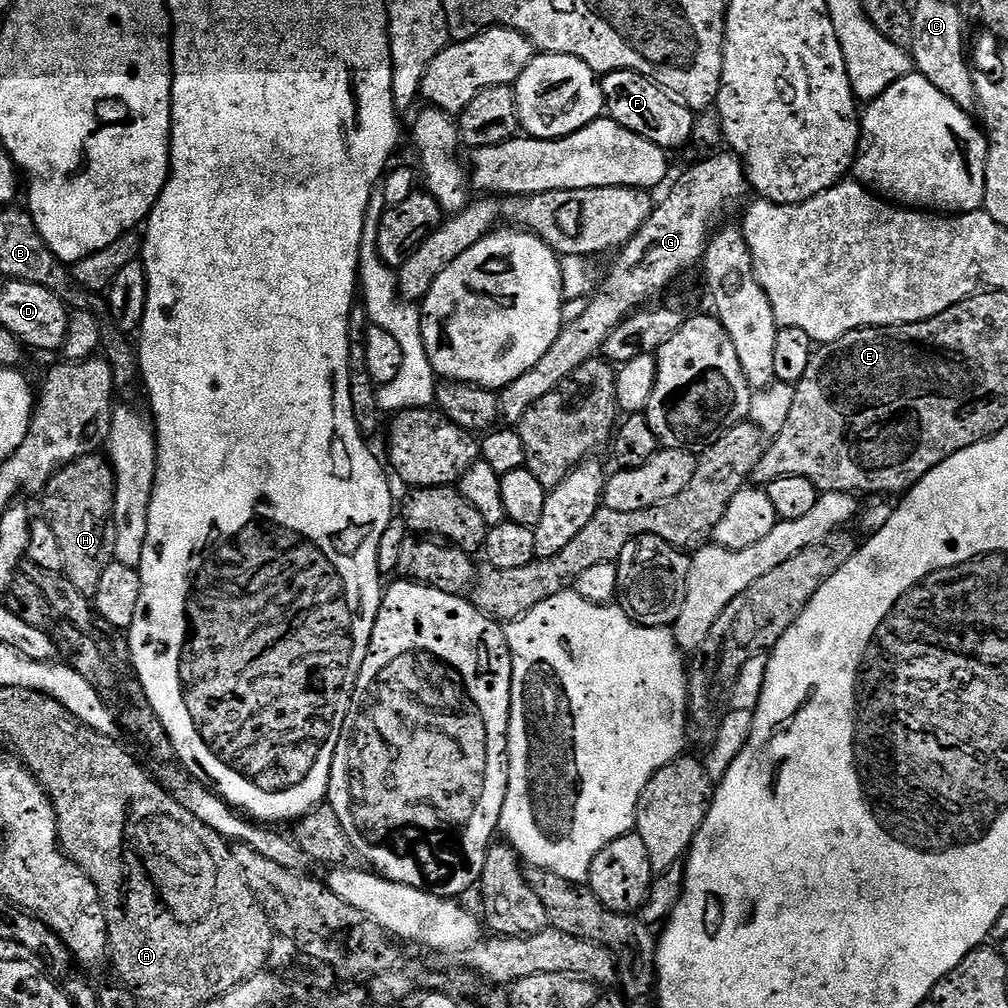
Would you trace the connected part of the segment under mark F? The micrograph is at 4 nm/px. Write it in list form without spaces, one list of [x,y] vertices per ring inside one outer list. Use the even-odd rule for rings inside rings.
[[[610,72],[603,77],[602,87],[607,115],[626,130],[634,130],[634,134],[654,142],[665,150],[693,143],[697,113],[650,78],[637,72]]]

